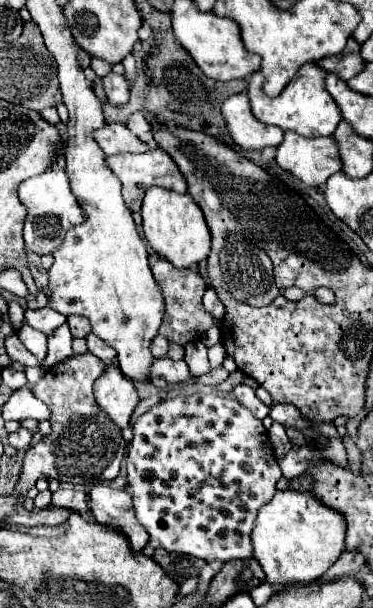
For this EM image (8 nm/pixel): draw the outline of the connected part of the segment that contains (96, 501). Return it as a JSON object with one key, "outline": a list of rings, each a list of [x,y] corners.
{"outline":[[[105,484],[93,486],[89,492],[89,508],[97,522],[123,532],[135,552],[141,552],[149,542],[147,530],[137,522],[127,490],[115,490]]]}

